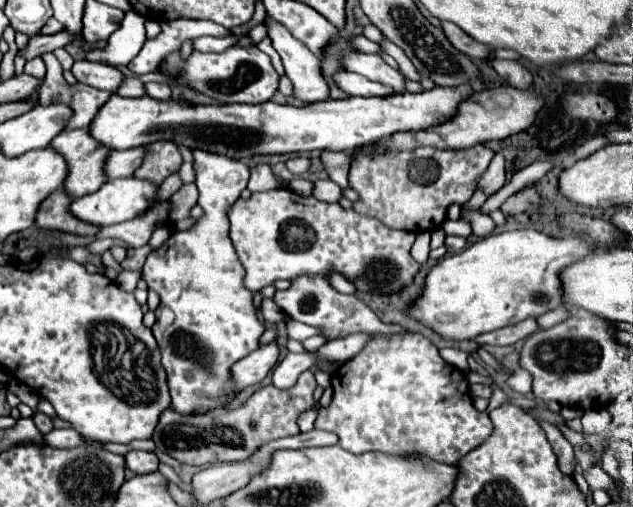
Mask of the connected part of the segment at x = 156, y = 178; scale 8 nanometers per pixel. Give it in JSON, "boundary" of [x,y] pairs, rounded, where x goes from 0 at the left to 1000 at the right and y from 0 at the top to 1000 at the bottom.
{"boundary":[[[254,276],[245,284],[232,284],[226,323],[213,335],[213,351],[235,355],[239,363],[251,367],[264,347],[276,343],[286,327],[286,304],[273,280]]]}

